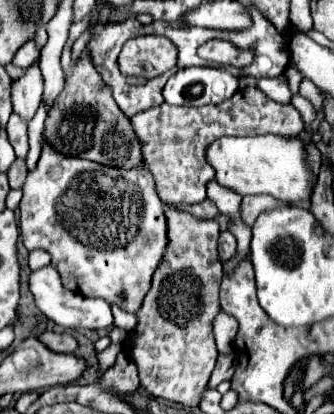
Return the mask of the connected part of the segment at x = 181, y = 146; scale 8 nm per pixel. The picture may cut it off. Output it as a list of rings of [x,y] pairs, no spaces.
[[[241,88],[219,106],[201,106],[199,110],[169,104],[155,106],[135,114],[131,126],[141,140],[143,162],[155,178],[157,196],[165,204],[197,204],[205,200],[205,184],[215,176],[205,160],[207,144],[221,136],[277,134],[293,138],[303,132],[303,118],[291,104],[269,100],[259,88]]]

